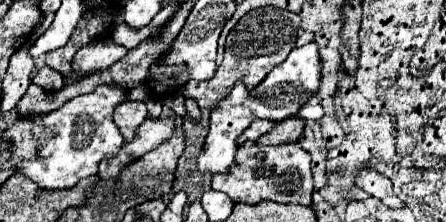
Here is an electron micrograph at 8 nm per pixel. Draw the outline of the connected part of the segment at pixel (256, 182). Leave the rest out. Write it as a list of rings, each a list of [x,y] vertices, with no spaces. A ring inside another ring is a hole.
[[[245,143],[235,153],[235,161],[225,173],[213,175],[213,189],[227,193],[235,203],[255,205],[263,199],[275,203],[297,203],[311,205],[313,195],[313,175],[311,175],[311,155],[295,145],[259,147],[255,143]]]

